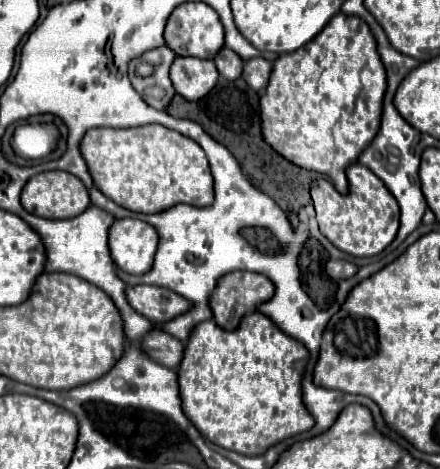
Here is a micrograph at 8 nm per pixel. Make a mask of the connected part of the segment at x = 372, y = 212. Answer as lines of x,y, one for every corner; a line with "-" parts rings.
355,163
355,167
347,171
347,179
351,179
351,191
347,195
341,195
327,179
317,179
311,185
311,199
317,211
319,229
343,253
355,257
377,255
397,237
399,205
385,183
379,181
365,165

